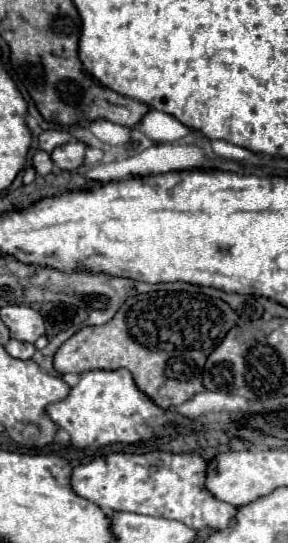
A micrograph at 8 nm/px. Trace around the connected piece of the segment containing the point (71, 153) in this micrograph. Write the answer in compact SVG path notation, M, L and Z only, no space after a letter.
M72 142L72 144L64 144L64 146L56 148L50 156L52 156L52 162L58 168L62 168L62 170L78 170L82 166L84 152L86 152L86 144Z

